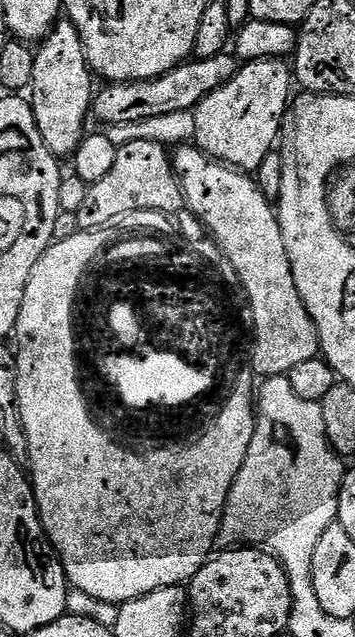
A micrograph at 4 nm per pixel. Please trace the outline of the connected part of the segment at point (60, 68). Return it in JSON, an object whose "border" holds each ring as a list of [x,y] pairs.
{"border":[[[57,22],[36,51],[34,77],[30,88],[30,102],[38,133],[42,133],[46,149],[50,149],[57,160],[64,161],[75,155],[78,145],[84,140],[84,122],[90,119],[94,102],[92,79],[94,80],[94,72],[88,65],[78,29],[73,23]]]}

